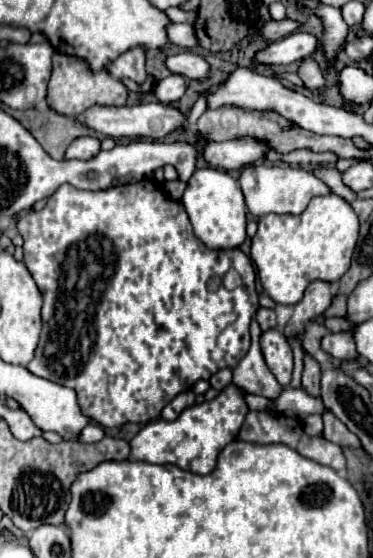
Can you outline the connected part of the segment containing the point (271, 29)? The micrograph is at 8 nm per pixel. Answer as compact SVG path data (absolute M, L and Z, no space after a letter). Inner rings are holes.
M290 18L280 20L280 22L270 20L270 22L264 26L262 36L264 36L268 42L276 42L276 40L282 40L284 36L288 36L288 34L292 34L292 32L298 32L298 30L300 30L300 26L302 26L300 22L290 20Z

